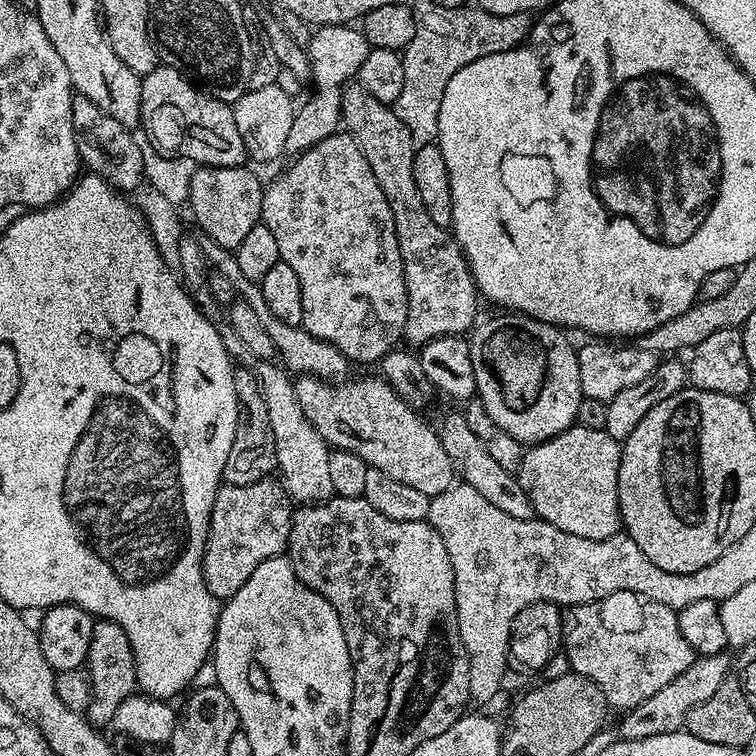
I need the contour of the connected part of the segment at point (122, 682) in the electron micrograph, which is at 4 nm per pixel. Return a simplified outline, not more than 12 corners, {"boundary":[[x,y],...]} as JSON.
{"boundary":[[96,620],[86,671],[86,719],[111,725],[137,691],[126,630]]}

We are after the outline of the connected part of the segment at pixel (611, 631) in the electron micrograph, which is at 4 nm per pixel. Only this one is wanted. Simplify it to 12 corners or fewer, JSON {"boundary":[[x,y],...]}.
{"boundary":[[615,592],[575,605],[567,667],[613,709],[693,662],[677,609]]}

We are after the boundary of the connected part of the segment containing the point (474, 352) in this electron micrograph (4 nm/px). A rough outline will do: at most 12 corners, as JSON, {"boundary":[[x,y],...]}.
{"boundary":[[500,314],[470,332],[476,396],[531,446],[576,424],[577,349]]}

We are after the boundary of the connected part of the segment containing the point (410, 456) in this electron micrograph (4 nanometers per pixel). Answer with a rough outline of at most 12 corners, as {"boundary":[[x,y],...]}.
{"boundary":[[301,375],[333,449],[430,498],[454,483],[431,428],[385,380]]}

